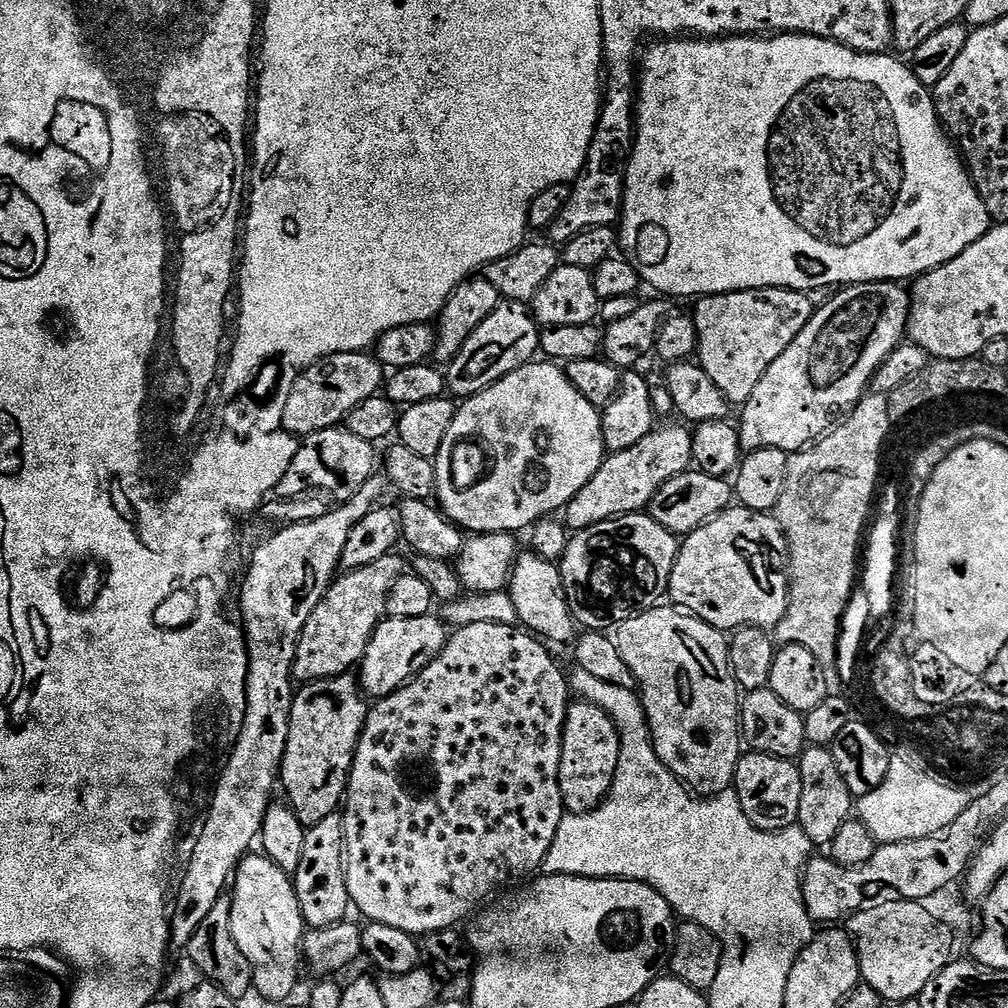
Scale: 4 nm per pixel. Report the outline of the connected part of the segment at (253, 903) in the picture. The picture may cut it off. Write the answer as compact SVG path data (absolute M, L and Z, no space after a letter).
M263 854L243 857L230 884L230 928L238 950L250 962L254 988L268 1000L284 1000L296 988L302 969L300 943L306 931L293 877Z

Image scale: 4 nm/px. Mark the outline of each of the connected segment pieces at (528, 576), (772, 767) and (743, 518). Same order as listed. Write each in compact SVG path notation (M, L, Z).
M528 550L519 555L512 578L508 581L506 596L512 599L512 608L521 625L535 634L541 641L553 640L556 644L571 645L578 636L578 625L566 598L559 567L551 560L544 560L535 552Z
M745 751L736 767L734 791L746 818L758 830L777 832L791 828L798 821L798 806L802 806L802 774L796 760L771 756L765 752Z
M733 506L680 540L666 596L677 609L732 634L746 627L775 629L788 609L789 587L788 540L775 515Z

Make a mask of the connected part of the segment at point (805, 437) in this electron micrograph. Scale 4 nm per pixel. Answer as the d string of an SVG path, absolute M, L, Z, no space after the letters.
M899 283L850 284L841 287L834 299L813 311L810 322L802 326L802 334L798 334L798 338L794 338L794 342L790 342L790 346L786 346L786 350L782 350L782 354L770 362L766 374L762 374L758 386L754 386L754 394L739 409L741 449L749 453L759 448L777 448L791 454L821 439L833 423L832 411L835 408L851 410L864 399L876 371L905 339L909 315L910 292Z

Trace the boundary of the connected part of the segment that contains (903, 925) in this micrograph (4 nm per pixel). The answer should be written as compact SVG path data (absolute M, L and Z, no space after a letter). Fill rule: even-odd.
M914 900L886 902L886 906L874 906L874 910L855 912L852 916L847 917L846 931L852 937L861 961L876 960L874 983L878 994L886 1002L917 999L920 991L954 959L954 953L952 953L953 930L926 914L920 903Z

